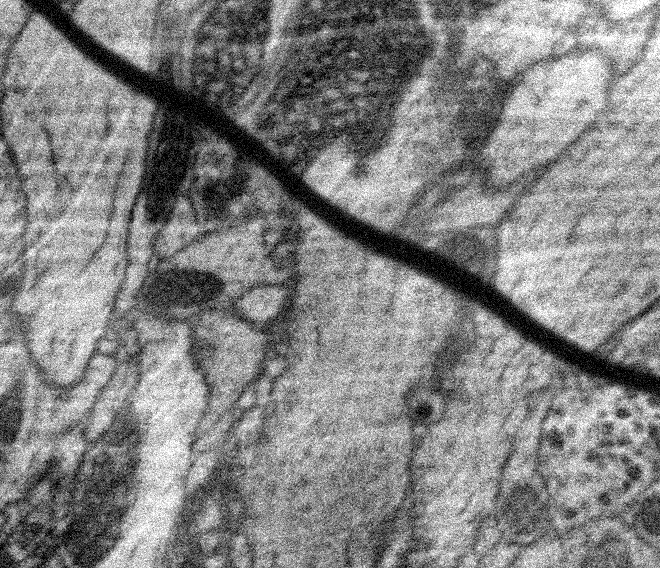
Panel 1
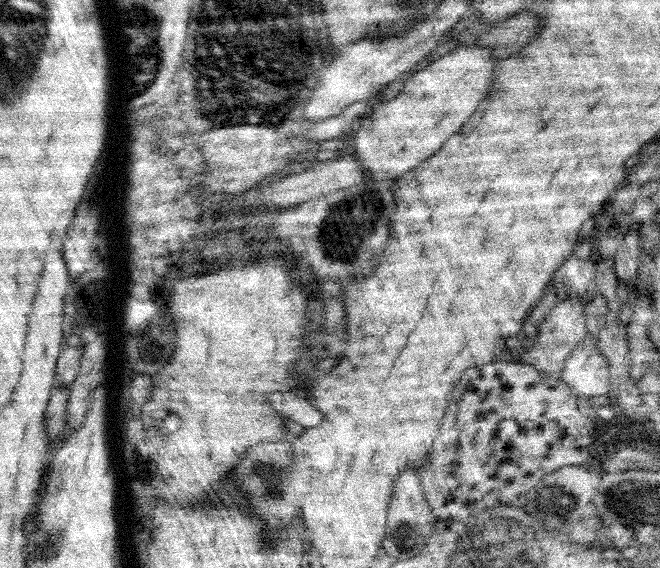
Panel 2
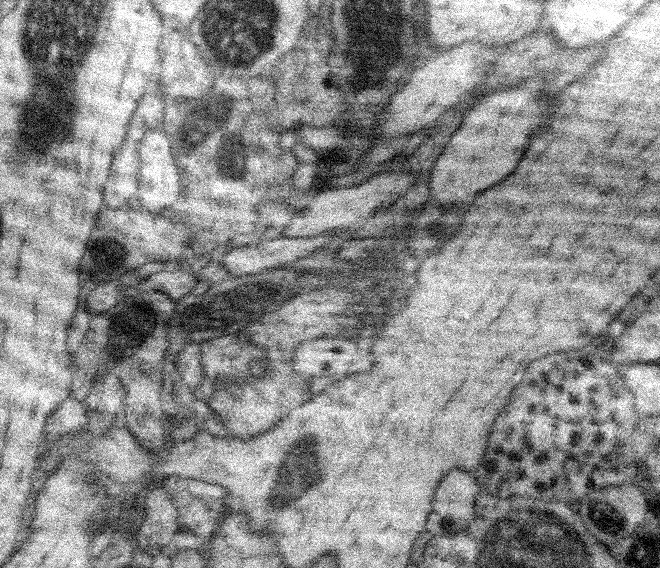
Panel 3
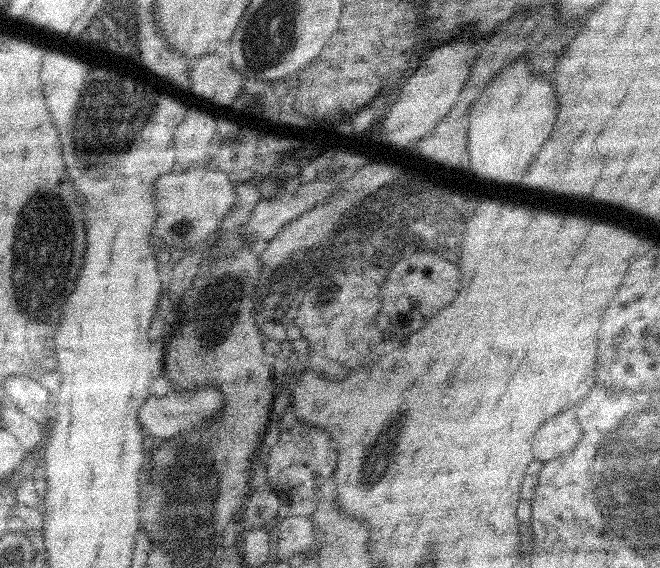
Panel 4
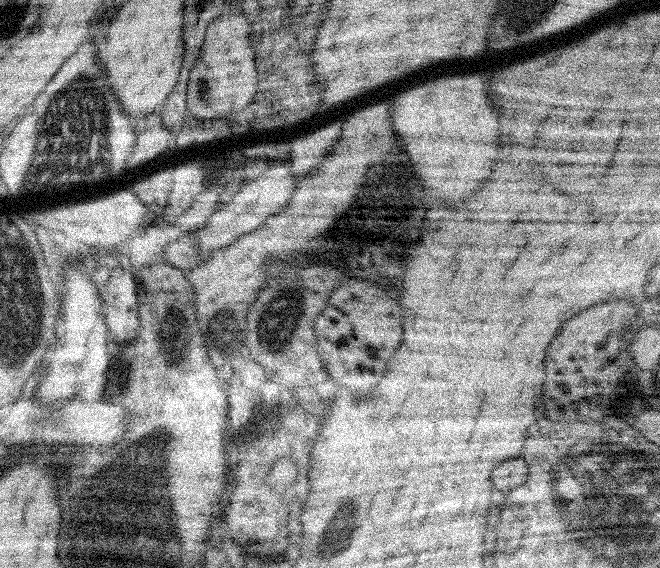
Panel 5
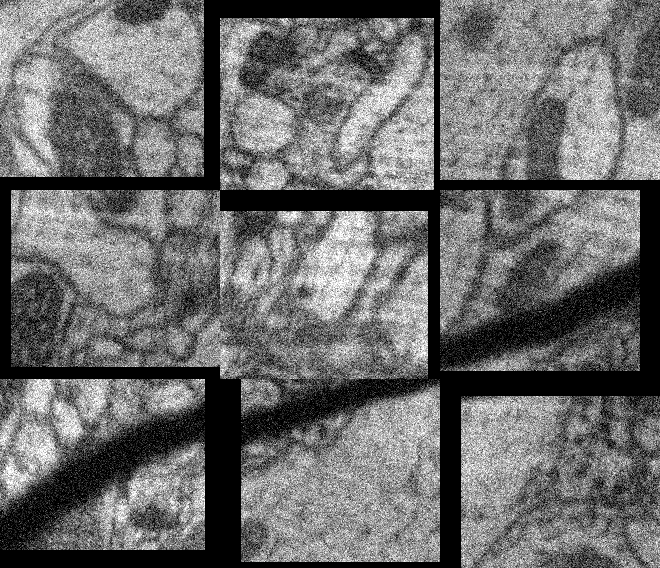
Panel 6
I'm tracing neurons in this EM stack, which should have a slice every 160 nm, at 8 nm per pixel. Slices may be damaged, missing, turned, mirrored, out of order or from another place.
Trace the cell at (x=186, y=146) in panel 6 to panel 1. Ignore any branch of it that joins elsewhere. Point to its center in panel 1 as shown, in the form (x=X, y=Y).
(x=183, y=225)

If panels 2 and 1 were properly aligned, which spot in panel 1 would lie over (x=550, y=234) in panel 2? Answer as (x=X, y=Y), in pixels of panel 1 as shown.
(x=645, y=280)

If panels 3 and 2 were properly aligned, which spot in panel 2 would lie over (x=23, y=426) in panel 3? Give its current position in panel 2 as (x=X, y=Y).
(x=15, y=485)

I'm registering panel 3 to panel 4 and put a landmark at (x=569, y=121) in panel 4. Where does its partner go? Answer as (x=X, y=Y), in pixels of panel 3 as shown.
(x=520, y=170)

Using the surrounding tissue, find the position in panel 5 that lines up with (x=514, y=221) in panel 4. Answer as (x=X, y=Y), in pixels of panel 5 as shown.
(x=453, y=276)

